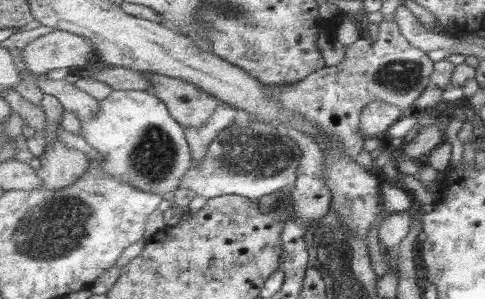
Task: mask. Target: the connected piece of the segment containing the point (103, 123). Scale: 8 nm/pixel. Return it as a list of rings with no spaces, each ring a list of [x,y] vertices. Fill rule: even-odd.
[[[112,90],[105,99],[100,101],[100,106],[101,110],[96,119],[81,124],[80,136],[84,137],[94,149],[100,151],[104,159],[102,169],[149,193],[163,196],[180,188],[184,175],[188,174],[188,169],[192,167],[192,154],[186,142],[184,128],[173,118],[167,104],[149,91]]]

